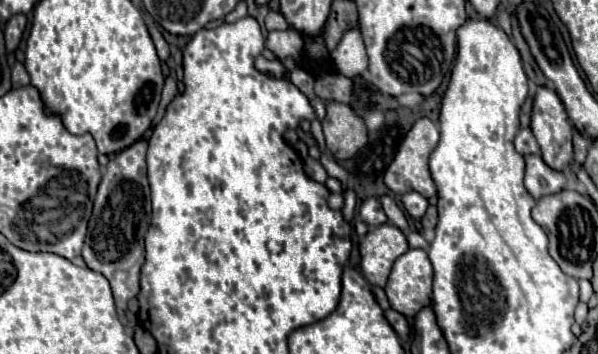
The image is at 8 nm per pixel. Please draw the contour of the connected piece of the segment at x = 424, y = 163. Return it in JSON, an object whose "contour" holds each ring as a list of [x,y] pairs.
{"contour":[[[418,119],[414,123],[414,127],[408,131],[408,135],[404,137],[394,161],[390,163],[390,167],[386,169],[386,175],[384,175],[384,183],[388,185],[388,189],[392,189],[394,193],[398,195],[404,195],[404,193],[410,193],[410,191],[416,191],[424,197],[434,197],[436,195],[436,185],[430,177],[430,169],[428,169],[428,157],[430,153],[436,149],[440,141],[440,131],[438,127],[430,121],[430,119]]]}

